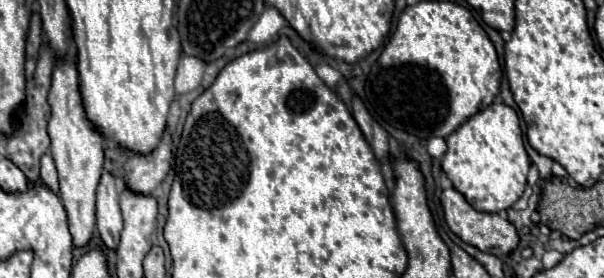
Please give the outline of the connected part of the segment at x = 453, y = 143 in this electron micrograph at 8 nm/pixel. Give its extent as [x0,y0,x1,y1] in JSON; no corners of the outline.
[442,103,530,213]

